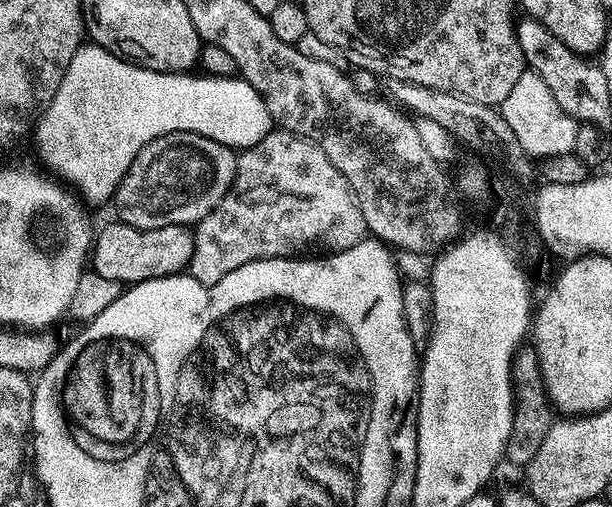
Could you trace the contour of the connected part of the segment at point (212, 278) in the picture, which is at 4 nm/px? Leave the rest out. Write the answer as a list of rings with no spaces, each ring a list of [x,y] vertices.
[[[271,131],[259,143],[237,153],[237,170],[231,187],[221,202],[193,229],[193,254],[187,273],[200,285],[214,285],[223,279],[223,275],[231,275],[231,271],[252,261],[266,261],[272,257],[296,258],[304,254],[301,252],[305,245],[318,245],[321,251],[354,249],[366,237],[365,220],[363,211],[359,211],[357,196],[331,159],[327,159],[321,148],[306,137]]]

